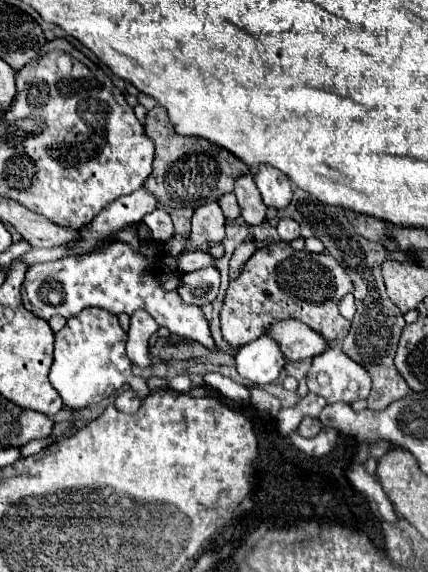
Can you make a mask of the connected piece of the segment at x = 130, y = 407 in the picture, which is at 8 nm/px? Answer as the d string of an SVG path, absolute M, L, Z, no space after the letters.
M126 390L114 400L114 408L124 414L134 414L140 408L140 404L142 404L142 400L136 396L134 390Z

